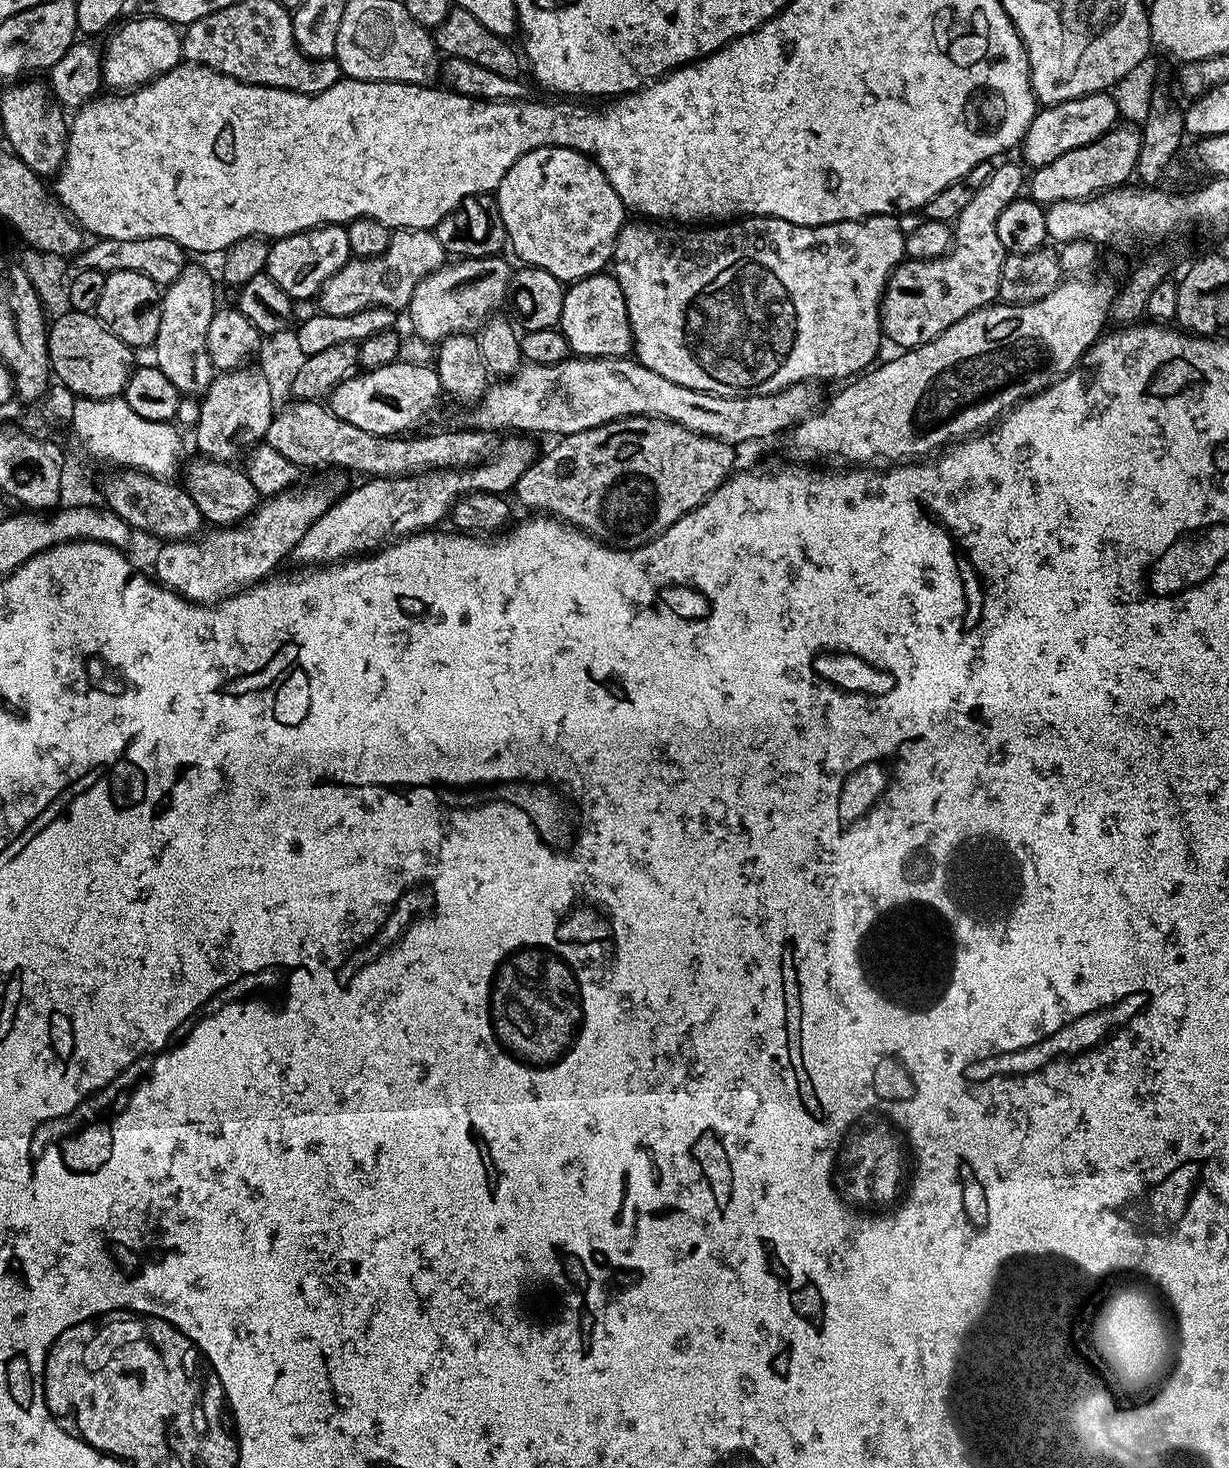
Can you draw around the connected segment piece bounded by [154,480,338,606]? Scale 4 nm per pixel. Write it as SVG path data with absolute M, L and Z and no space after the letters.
M320 480L317 484L300 487L285 488L277 496L267 497L247 520L241 520L239 524L234 524L230 528L217 527L215 530L208 530L212 532L205 531L199 538L161 543L160 549L156 552L155 579L164 589L178 593L186 600L193 600L195 604L213 606L228 596L234 596L245 588L251 588L253 584L259 584L261 580L267 580L279 569L276 567L284 559L287 561L291 557L294 546L302 542L302 534L306 534L308 527L338 499L336 484L332 480Z

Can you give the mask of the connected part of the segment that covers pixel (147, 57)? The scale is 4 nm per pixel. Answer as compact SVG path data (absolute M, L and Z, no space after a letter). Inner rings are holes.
M147 15L140 16L137 20L125 19L111 29L107 37L108 45L105 43L102 48L104 58L102 84L105 89L141 88L144 84L149 84L151 80L165 76L167 72L181 64L184 54L181 29L163 16Z

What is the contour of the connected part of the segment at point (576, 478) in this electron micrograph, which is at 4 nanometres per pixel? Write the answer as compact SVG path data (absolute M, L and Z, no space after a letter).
M627 416L578 434L561 436L548 453L537 455L526 474L518 478L515 503L532 508L533 513L555 516L614 548L643 548L656 540L690 510L703 504L721 484L733 475L737 449L709 436L688 430L656 416Z

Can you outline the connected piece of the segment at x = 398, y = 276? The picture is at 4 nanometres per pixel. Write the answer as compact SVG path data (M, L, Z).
M397 228L390 235L390 246L374 258L349 258L346 266L338 270L320 288L318 306L326 314L358 314L367 308L407 309L414 294L414 286L434 270L444 267L446 253L438 242L435 231L427 228Z

